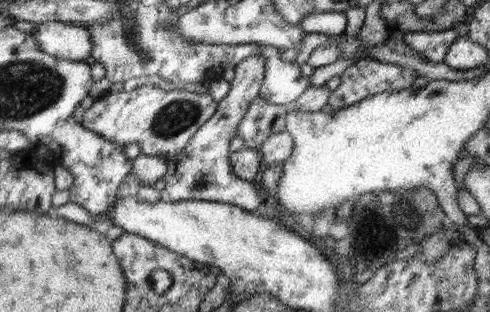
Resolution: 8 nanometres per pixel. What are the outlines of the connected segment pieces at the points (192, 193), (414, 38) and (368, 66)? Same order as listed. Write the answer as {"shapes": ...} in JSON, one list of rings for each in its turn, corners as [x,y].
{"shapes":[[[[261,54],[241,60],[234,68],[235,77],[227,96],[217,102],[216,112],[192,135],[188,146],[177,154],[172,170],[165,174],[161,184],[166,198],[176,201],[224,202],[254,213],[263,202],[262,193],[251,181],[238,178],[233,173],[230,160],[230,140],[237,136],[239,122],[243,120],[248,107],[259,95],[262,95],[265,73],[269,71]]],[[[452,28],[440,32],[405,32],[403,41],[421,54],[426,61],[442,63],[450,45],[462,34],[463,29]]],[[[364,57],[357,61],[349,62],[349,67],[339,76],[341,80],[340,85],[331,92],[327,104],[341,109],[355,105],[375,94],[410,89],[418,76],[419,74],[413,71],[412,68],[394,63],[383,63],[376,59]]]]}

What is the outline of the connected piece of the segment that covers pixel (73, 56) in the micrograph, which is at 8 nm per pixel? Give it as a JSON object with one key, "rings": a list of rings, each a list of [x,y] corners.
{"rings":[[[41,22],[33,34],[40,50],[54,58],[80,62],[90,58],[93,40],[89,27],[68,22]]]}

